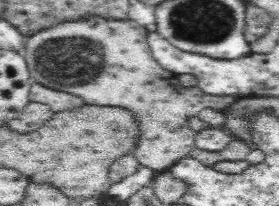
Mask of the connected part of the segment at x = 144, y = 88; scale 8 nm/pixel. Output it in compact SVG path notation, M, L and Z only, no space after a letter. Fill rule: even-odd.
M93 17L81 22L64 22L26 37L24 58L32 82L77 95L89 105L126 109L138 125L131 155L139 164L163 172L196 148L196 131L189 126L193 117L203 109L229 108L241 97L209 96L199 87L189 89L179 85L179 77L153 59L145 35L147 31L135 21L123 23Z

